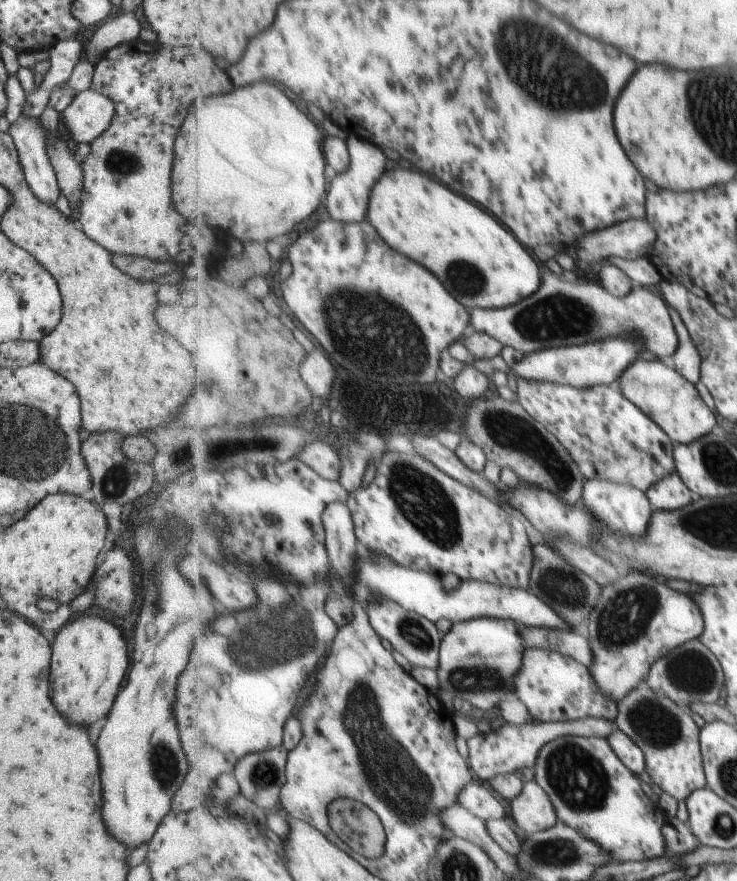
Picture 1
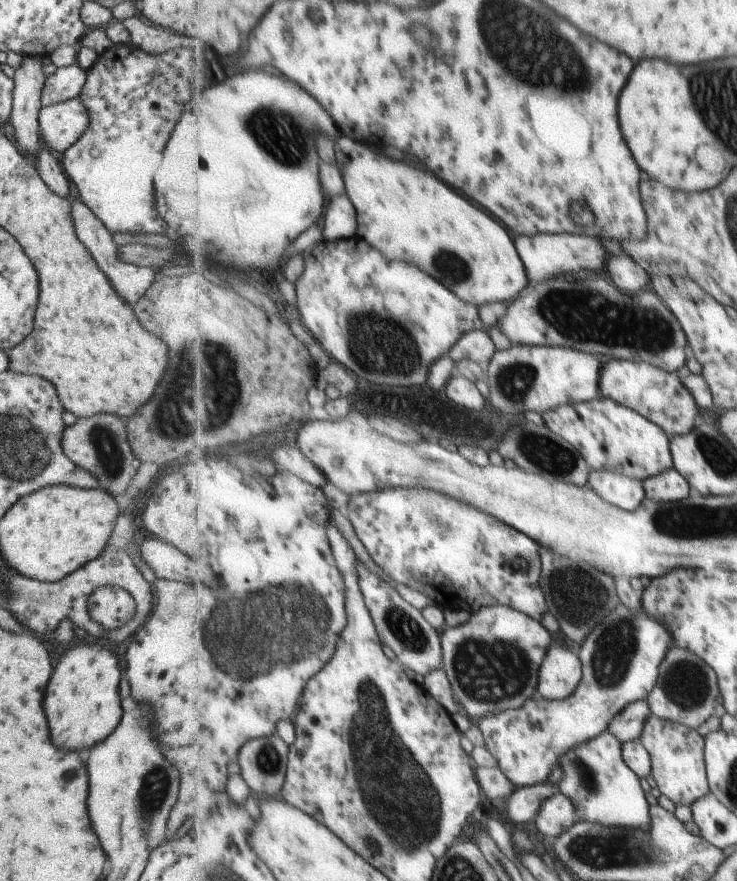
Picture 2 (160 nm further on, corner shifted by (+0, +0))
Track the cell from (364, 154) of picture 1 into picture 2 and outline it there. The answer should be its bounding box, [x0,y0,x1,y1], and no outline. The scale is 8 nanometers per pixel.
[323,192,357,240]

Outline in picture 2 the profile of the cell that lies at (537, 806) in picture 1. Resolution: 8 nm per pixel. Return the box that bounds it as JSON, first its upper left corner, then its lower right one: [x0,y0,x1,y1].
[536,793,578,838]

